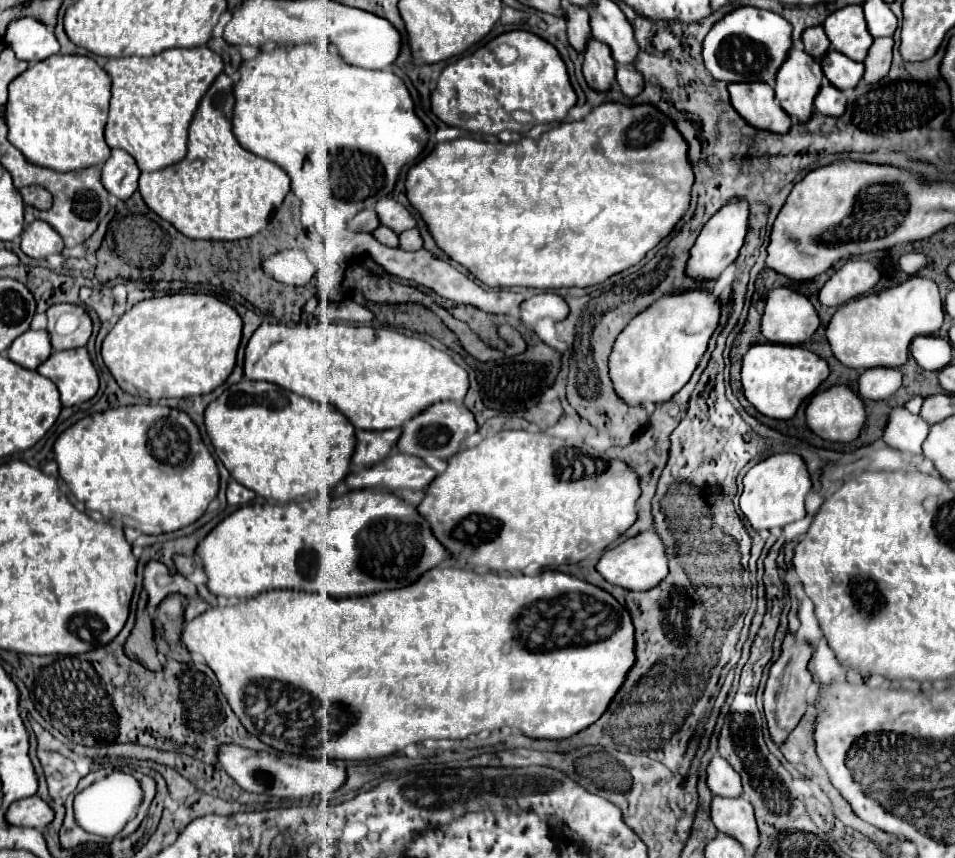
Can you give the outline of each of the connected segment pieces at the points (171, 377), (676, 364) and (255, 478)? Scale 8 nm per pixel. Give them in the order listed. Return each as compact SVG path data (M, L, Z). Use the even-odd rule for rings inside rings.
M175 292L164 297L152 297L136 303L128 309L120 321L112 327L112 331L102 341L102 361L110 369L116 383L132 395L146 393L150 399L162 397L192 397L214 391L218 385L226 381L234 363L236 351L242 339L242 319L240 315L226 303L218 301L213 295L203 293Z
M706 291L664 295L638 313L618 335L608 357L610 379L616 395L630 407L666 403L692 377L708 341L718 325L720 307Z
M242 379L240 383L230 385L206 407L204 425L218 459L224 463L230 475L266 499L286 503L294 501L296 497L310 497L322 491L328 493L328 489L342 481L350 471L350 457L354 453L352 423L338 409L290 393L276 383Z

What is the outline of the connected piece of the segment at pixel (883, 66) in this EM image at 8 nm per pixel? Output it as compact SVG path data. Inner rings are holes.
M880 37L874 39L870 47L870 55L866 57L864 65L864 81L866 83L876 83L878 79L886 77L892 65L892 49L894 49L894 39L892 37Z

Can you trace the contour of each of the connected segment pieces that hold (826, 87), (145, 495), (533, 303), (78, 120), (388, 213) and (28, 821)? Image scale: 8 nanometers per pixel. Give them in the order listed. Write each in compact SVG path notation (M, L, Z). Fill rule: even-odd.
M824 83L816 95L814 107L822 115L840 117L846 111L846 95L840 89L834 89L830 83Z
M128 405L128 407L116 407L116 409L106 409L102 413L88 415L88 417L80 419L78 423L74 423L72 427L68 427L66 431L62 431L58 435L58 439L54 441L54 459L58 463L60 477L68 483L72 495L86 505L86 509L100 511L104 517L122 521L124 527L138 529L138 531L142 531L146 535L170 533L170 531L176 531L176 529L182 529L182 527L194 523L198 517L204 515L208 503L218 493L218 467L214 463L214 457L208 453L206 445L202 443L200 433L198 433L198 427L190 421L190 417L186 413L182 413L178 409L170 409L170 407L160 407L160 405Z
M538 293L520 305L520 319L526 327L534 327L544 317L562 321L566 319L566 315L568 315L568 305L556 293Z
M52 55L30 65L8 85L8 101L4 105L4 121L8 125L8 141L26 157L28 163L54 171L80 171L96 163L104 163L110 149L104 141L104 125L110 103L110 77L90 57L84 55Z
M382 199L380 203L376 203L374 211L378 215L378 221L382 225L390 227L396 233L406 231L406 229L414 229L414 225L416 225L414 217L400 203L396 203L394 199Z
M34 795L34 797L26 797L26 799L14 801L8 807L4 817L6 817L6 821L10 825L44 829L54 819L54 811L38 795Z

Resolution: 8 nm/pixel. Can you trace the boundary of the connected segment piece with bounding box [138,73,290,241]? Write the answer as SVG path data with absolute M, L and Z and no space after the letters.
M220 73L198 103L188 127L186 157L166 169L140 175L144 203L190 239L236 241L262 231L290 191L290 177L272 161L240 147L232 135L234 81Z

